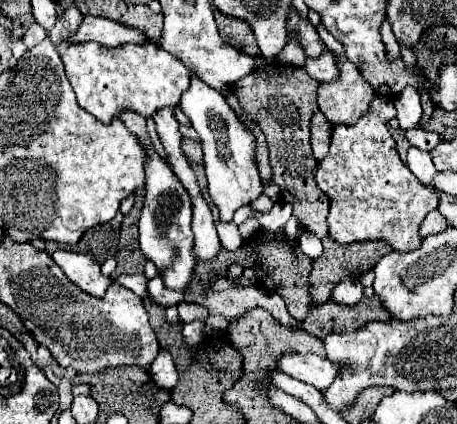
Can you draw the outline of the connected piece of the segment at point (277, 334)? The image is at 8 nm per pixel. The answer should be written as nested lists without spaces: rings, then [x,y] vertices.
[[[251,308],[251,310],[243,312],[239,318],[235,318],[231,322],[231,326],[227,328],[227,338],[243,354],[243,360],[245,360],[245,378],[261,378],[263,382],[269,382],[269,378],[265,376],[265,370],[273,370],[275,368],[273,360],[279,354],[283,354],[283,352],[297,350],[301,354],[319,354],[319,356],[325,356],[323,342],[317,336],[307,334],[303,328],[297,328],[297,330],[295,328],[285,328],[265,308]]]

